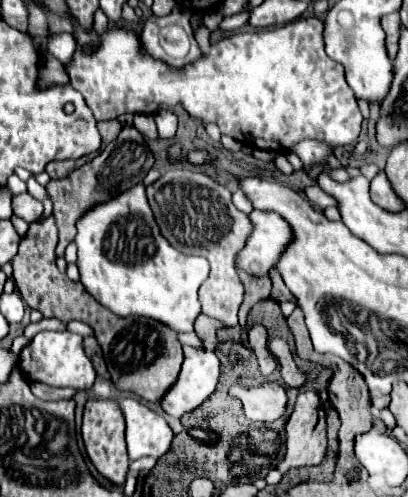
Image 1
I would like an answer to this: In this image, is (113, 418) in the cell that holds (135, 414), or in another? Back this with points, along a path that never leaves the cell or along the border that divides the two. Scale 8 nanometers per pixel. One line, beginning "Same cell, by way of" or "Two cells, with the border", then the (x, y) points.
Two cells, with the border (122, 409), (125, 417), (125, 440), (127, 443), (127, 452), (129, 455), (129, 460), (131, 462)

